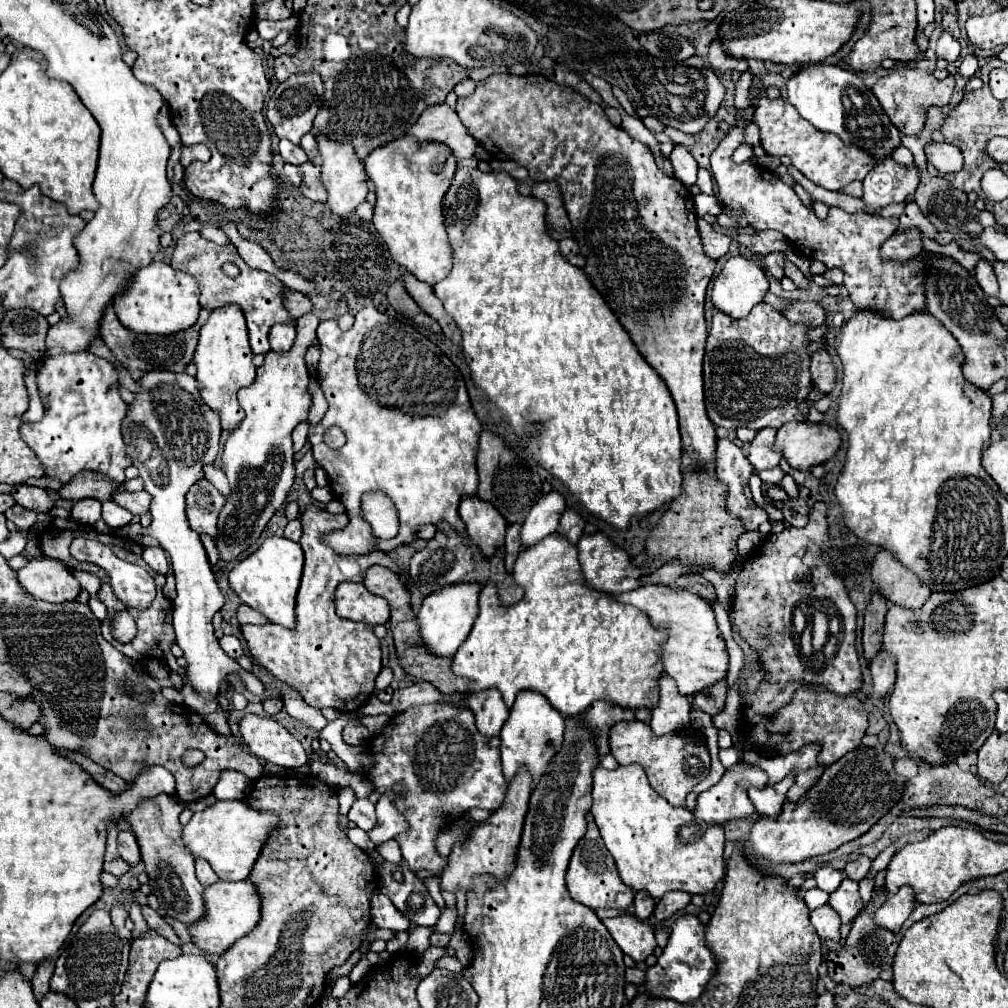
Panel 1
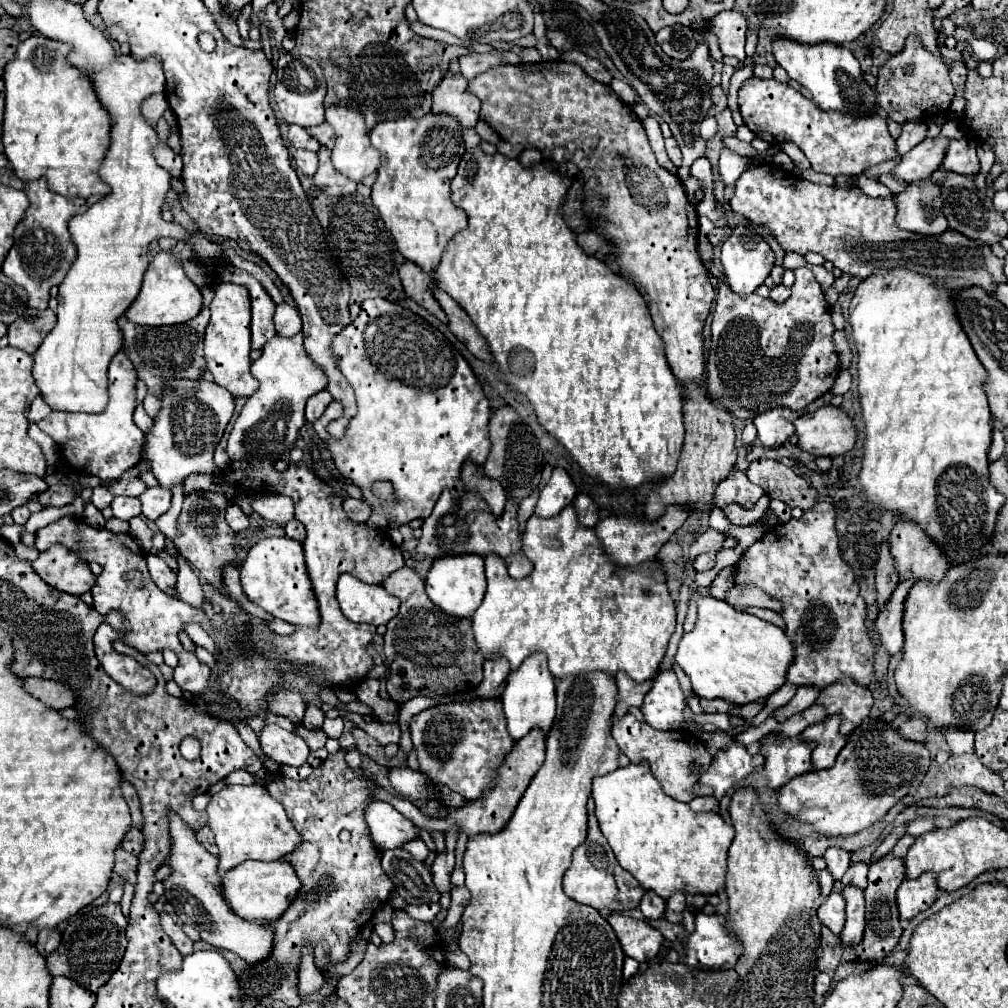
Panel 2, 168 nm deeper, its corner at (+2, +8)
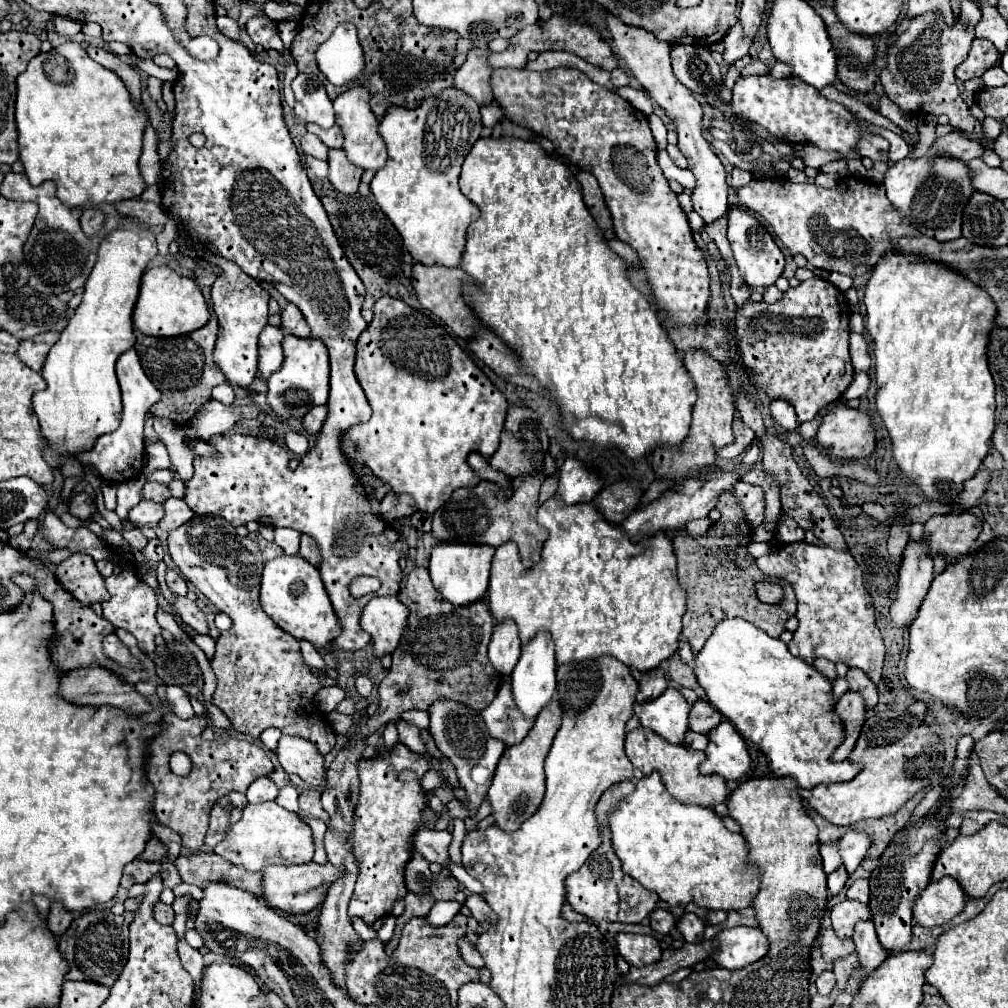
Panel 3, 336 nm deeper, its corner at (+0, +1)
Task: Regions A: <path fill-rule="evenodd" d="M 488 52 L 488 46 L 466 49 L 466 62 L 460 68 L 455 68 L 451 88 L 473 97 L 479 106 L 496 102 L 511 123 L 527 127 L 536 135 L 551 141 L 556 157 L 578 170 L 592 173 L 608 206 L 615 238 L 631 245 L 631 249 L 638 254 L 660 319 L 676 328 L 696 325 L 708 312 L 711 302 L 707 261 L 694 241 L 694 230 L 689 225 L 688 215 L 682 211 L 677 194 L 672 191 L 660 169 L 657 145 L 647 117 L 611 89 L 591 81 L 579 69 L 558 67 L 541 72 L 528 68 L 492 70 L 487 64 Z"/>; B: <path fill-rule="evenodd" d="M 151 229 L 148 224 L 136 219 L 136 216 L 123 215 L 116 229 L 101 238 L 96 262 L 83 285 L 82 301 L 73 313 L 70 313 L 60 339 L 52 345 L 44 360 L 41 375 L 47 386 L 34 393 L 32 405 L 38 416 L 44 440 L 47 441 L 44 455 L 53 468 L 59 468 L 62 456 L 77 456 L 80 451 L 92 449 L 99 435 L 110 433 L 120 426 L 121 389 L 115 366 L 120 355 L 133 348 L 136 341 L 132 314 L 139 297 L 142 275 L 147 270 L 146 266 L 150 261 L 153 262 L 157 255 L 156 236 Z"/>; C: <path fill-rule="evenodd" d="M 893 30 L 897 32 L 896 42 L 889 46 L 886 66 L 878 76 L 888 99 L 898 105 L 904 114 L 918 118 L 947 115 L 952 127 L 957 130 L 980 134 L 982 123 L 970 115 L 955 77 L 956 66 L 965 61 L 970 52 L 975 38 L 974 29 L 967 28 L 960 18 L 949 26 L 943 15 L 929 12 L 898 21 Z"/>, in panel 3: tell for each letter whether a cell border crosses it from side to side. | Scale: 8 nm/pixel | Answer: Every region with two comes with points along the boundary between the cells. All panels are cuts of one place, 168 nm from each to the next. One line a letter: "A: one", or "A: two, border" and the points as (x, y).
A: two, border (493, 70), (490, 73), (489, 79), (493, 101)
B: one
C: one

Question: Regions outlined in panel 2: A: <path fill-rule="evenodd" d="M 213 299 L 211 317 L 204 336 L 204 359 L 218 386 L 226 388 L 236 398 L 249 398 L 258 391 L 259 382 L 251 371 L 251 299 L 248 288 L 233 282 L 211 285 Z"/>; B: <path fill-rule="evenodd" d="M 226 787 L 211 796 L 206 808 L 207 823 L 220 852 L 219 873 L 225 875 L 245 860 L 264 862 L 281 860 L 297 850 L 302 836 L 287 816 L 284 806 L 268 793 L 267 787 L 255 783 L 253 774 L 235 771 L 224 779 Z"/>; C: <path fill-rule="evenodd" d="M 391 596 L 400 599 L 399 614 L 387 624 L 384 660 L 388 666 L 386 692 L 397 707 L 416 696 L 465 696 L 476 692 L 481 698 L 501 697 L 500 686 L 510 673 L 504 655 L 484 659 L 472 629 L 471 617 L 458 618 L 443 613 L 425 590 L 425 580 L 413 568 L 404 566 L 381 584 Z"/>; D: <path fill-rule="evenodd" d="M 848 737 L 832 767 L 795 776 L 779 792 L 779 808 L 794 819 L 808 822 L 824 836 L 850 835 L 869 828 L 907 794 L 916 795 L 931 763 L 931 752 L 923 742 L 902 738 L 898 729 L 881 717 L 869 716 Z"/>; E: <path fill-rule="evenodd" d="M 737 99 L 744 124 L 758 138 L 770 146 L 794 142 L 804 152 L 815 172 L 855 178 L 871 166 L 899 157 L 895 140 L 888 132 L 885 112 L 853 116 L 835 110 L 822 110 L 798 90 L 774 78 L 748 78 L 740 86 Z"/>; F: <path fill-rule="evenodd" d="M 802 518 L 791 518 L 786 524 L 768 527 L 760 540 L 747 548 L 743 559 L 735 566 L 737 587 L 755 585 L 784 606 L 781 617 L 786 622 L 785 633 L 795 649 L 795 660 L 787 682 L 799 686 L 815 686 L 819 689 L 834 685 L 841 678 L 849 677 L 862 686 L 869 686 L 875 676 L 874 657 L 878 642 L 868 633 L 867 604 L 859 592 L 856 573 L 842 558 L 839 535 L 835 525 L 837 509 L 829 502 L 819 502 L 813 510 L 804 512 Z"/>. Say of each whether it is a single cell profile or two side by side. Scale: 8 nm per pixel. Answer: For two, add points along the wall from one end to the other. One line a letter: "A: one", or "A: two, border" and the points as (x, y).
A: one
B: two, border (254, 783), (240, 784), (226, 785)
C: two, border (485, 659), (482, 662), (482, 680), (475, 690)
D: one
E: one
F: one

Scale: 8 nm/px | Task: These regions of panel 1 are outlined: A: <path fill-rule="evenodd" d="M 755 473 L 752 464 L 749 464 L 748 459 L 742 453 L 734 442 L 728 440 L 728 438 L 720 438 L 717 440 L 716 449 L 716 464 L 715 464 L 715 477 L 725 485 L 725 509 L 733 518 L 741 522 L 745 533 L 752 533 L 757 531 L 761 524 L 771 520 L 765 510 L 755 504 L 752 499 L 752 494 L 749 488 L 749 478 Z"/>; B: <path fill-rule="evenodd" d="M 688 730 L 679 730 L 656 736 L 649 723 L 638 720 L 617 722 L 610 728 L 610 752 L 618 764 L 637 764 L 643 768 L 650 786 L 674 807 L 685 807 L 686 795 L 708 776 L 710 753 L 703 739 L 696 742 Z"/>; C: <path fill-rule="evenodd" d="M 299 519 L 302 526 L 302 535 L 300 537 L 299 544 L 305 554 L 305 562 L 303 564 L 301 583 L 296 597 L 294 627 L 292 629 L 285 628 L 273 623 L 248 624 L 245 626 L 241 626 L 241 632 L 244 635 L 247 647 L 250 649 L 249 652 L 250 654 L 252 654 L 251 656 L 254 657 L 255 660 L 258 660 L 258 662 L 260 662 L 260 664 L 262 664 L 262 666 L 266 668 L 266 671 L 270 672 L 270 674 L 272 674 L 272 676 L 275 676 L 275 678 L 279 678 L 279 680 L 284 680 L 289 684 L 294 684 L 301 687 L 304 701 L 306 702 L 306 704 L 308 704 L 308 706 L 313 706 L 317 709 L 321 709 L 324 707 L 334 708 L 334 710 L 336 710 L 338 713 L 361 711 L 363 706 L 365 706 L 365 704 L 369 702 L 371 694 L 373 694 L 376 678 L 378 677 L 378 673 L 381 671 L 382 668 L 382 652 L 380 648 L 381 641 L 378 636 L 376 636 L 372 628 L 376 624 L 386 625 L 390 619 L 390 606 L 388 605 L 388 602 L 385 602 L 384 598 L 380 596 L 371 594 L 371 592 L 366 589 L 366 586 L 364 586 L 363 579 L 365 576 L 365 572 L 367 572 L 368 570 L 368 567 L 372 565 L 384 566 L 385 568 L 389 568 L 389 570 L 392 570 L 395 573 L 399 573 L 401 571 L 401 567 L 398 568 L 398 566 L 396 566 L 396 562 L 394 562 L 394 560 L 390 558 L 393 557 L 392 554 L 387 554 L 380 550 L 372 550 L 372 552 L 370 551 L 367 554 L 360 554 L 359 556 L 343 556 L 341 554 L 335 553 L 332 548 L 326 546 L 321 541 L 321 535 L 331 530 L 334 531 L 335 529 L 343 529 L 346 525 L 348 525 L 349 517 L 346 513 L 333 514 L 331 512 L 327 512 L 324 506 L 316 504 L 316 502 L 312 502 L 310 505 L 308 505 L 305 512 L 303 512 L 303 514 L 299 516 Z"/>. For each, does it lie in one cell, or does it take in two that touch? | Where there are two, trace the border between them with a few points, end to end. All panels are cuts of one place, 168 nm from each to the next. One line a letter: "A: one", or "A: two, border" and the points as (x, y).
A: one
B: one
C: two, border (362, 583), (342, 581), (332, 593), (332, 604), (339, 616), (373, 626)

